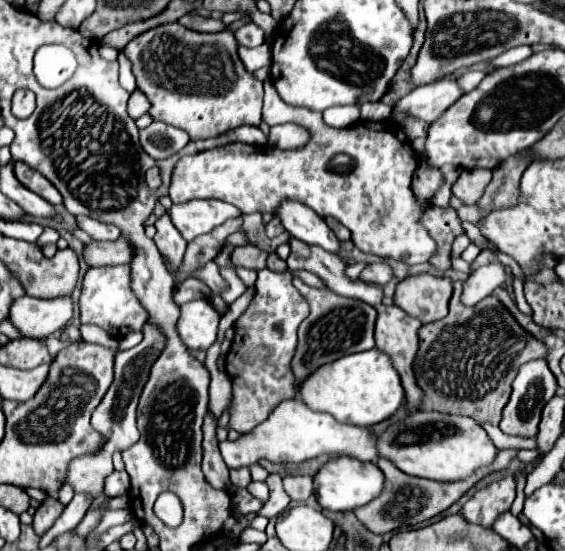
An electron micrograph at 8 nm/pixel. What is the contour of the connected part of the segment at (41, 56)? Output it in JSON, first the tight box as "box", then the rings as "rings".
{"box":[34,45,76,87],"rings":[[[42,45],[34,55],[34,75],[48,87],[60,87],[76,71],[76,57],[64,45]]]}

